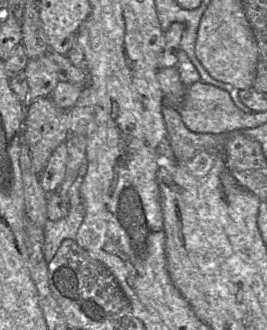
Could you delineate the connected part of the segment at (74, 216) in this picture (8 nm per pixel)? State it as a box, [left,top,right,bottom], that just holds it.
[43,160,88,263]

